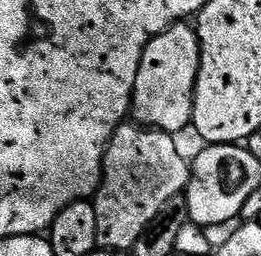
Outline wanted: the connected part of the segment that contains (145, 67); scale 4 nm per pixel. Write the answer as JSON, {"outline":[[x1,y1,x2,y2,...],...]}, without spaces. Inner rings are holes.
{"outline":[[178,23,167,27,147,43,143,59,139,59,139,75,135,75,131,117,146,129,181,135,193,123,193,96,199,75,199,39,192,24]]}

